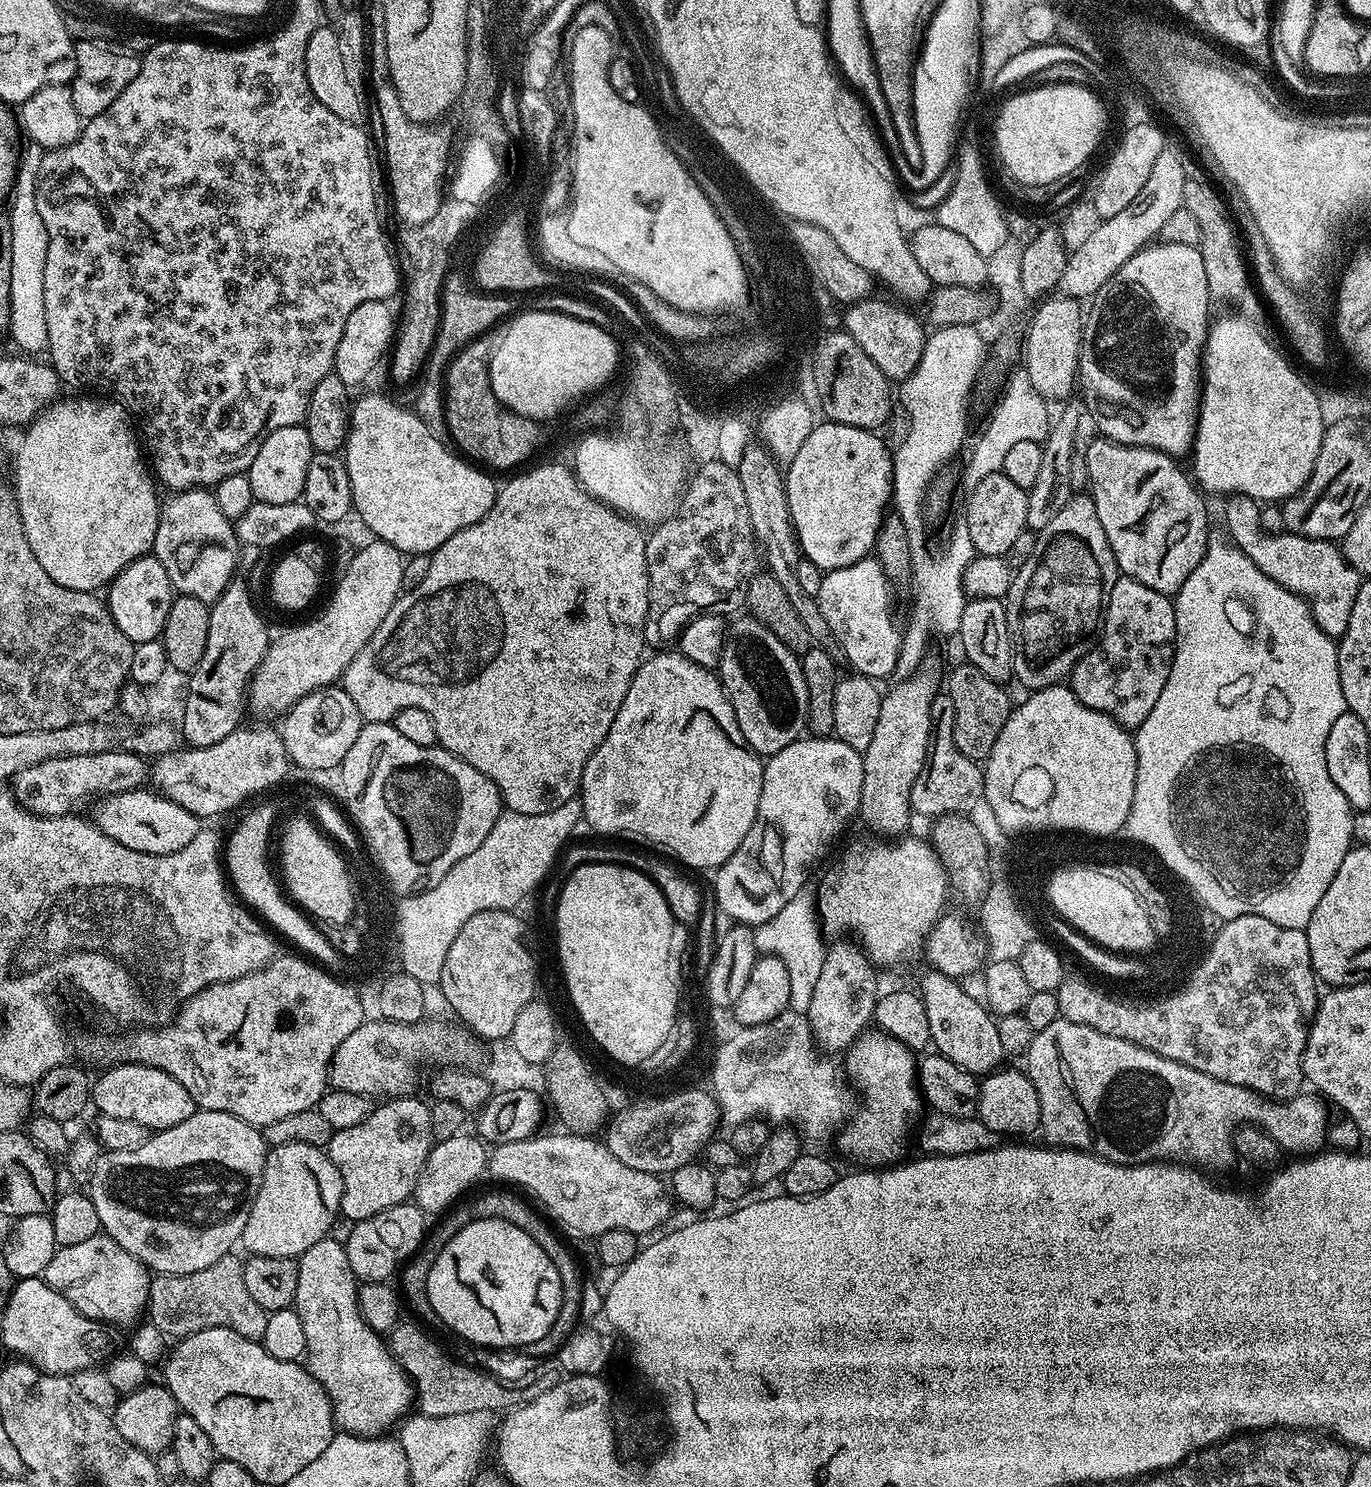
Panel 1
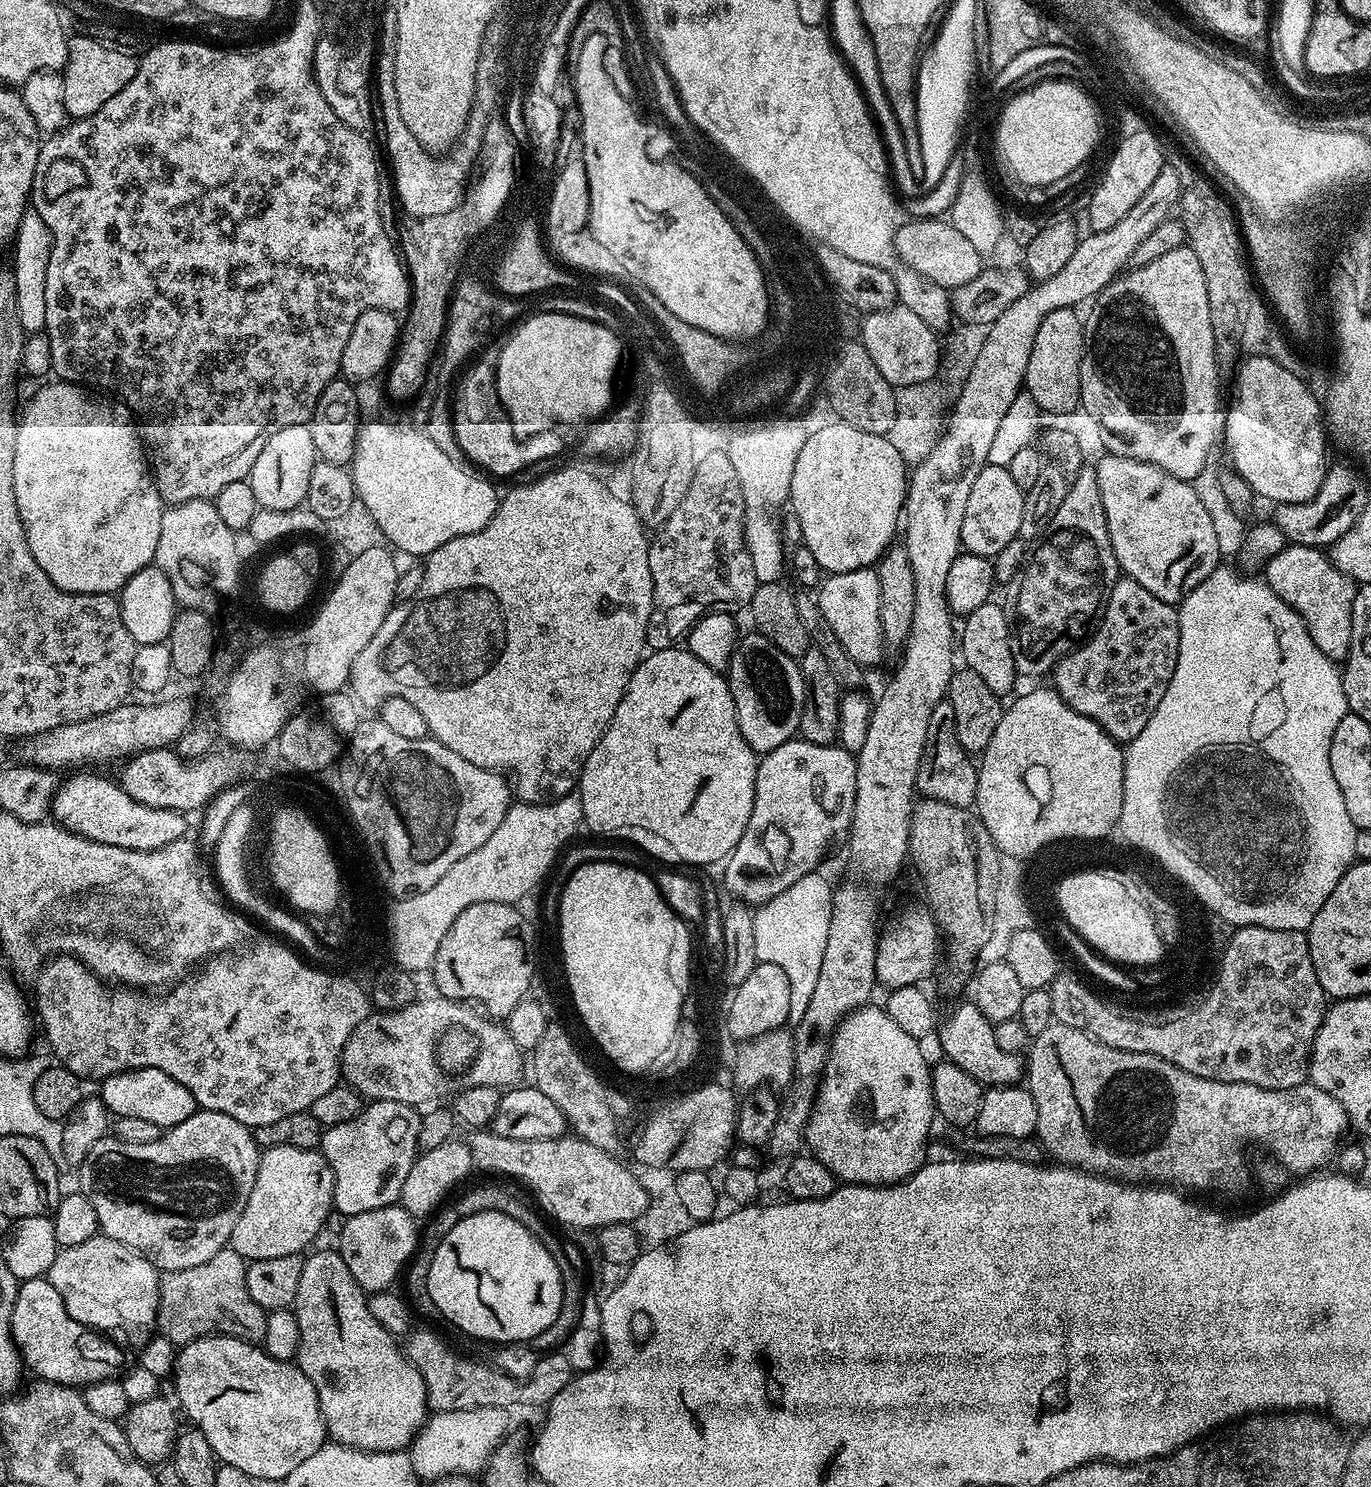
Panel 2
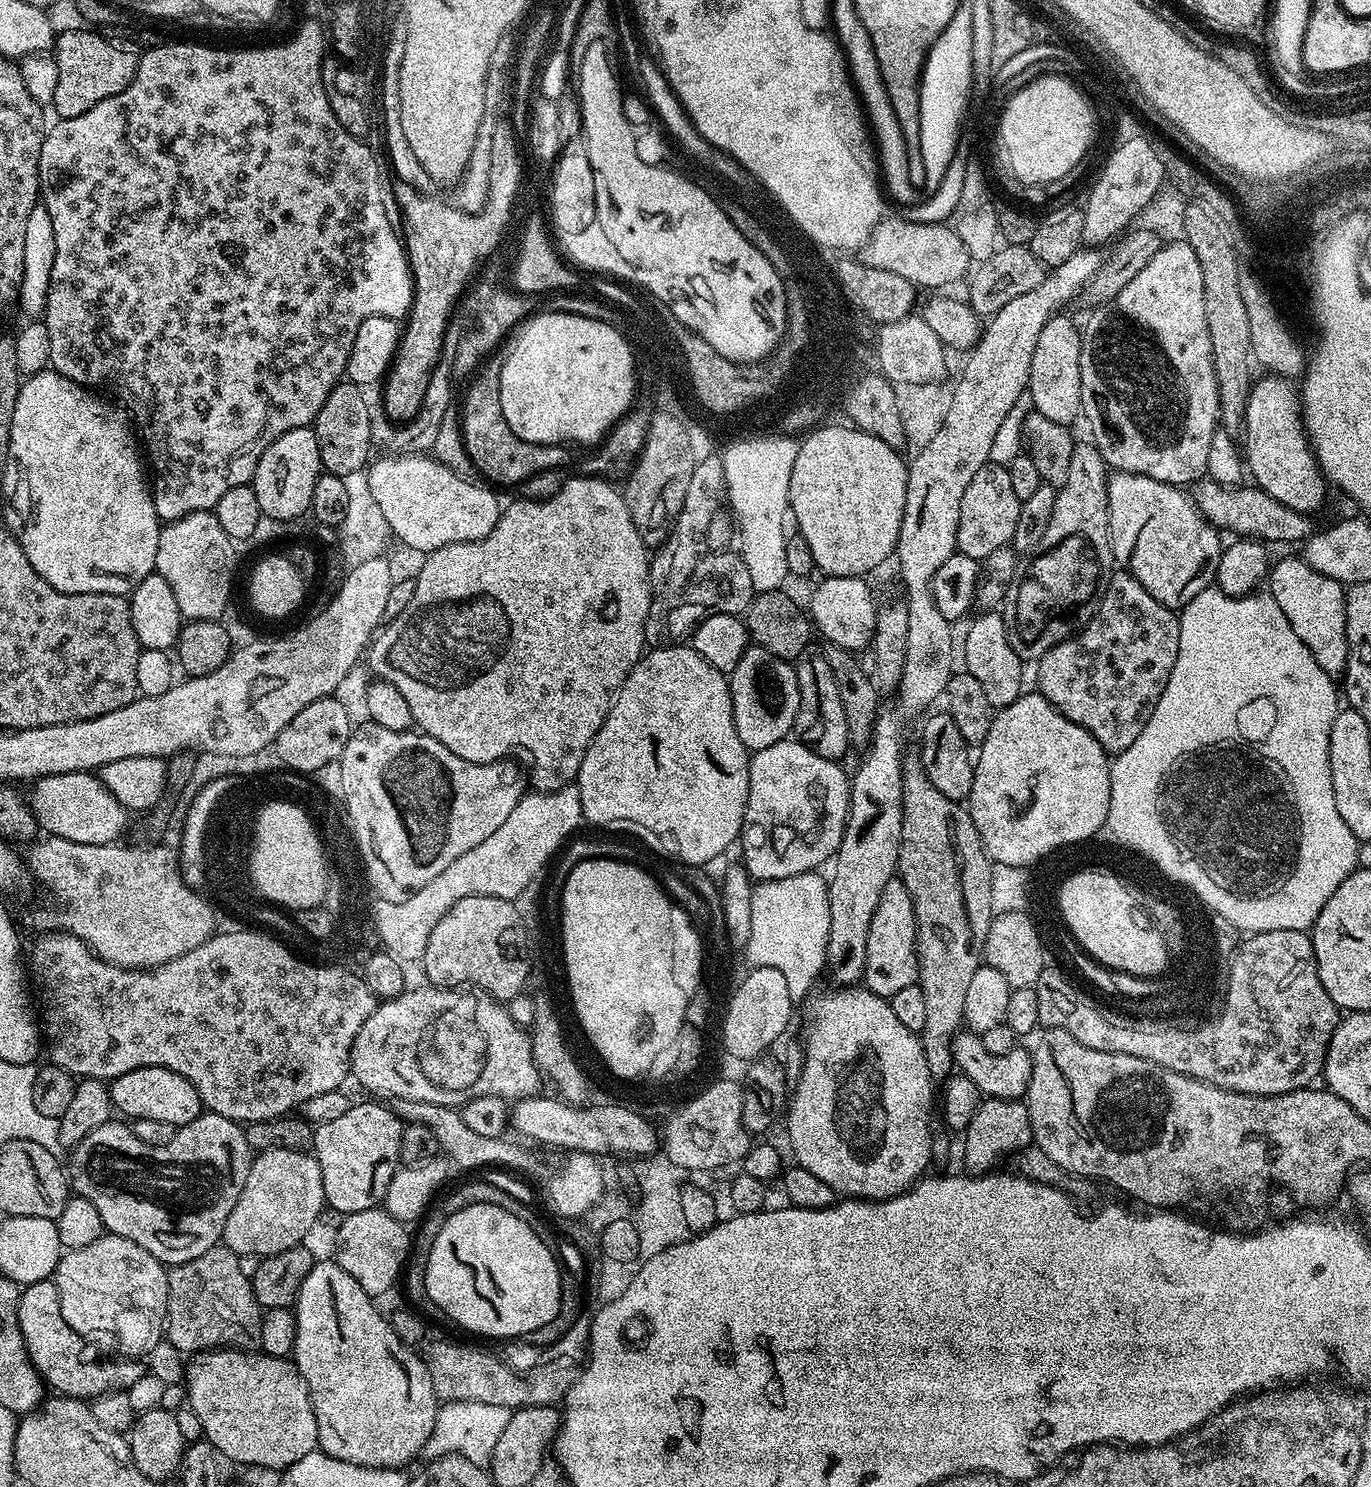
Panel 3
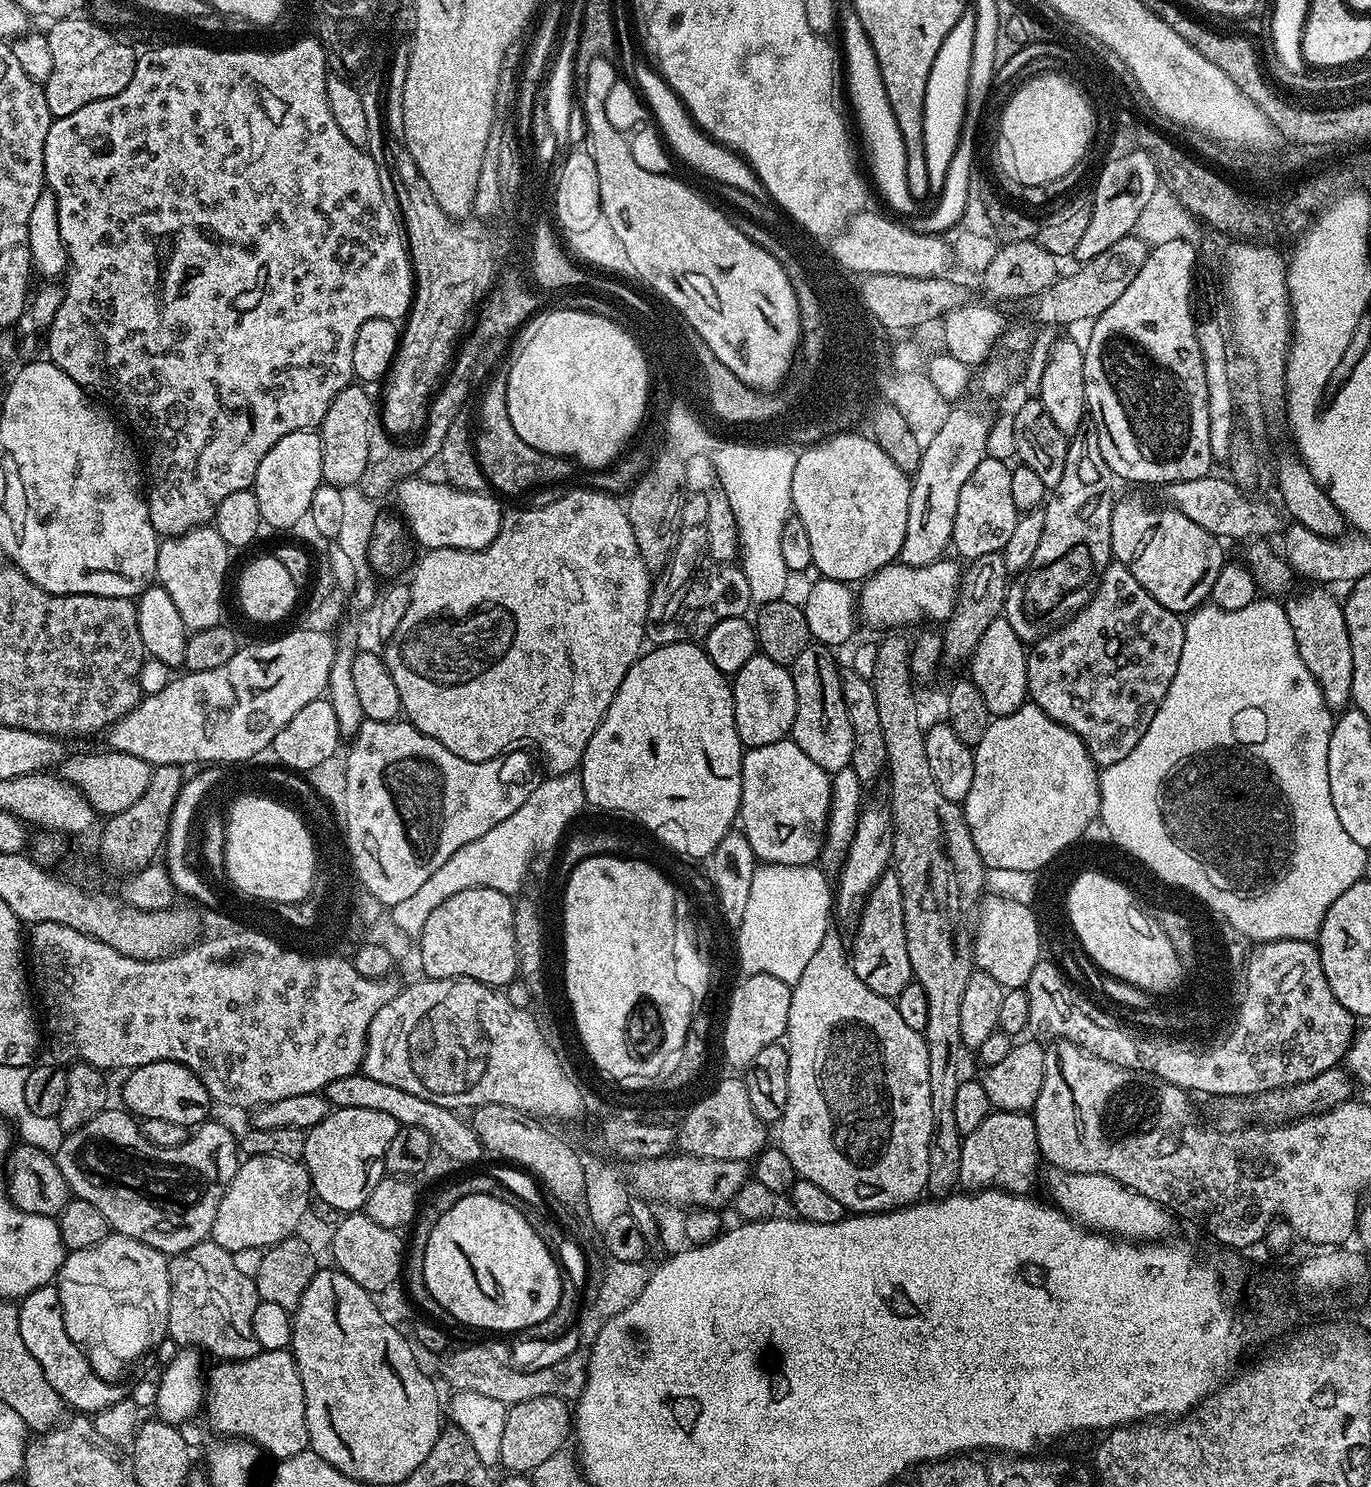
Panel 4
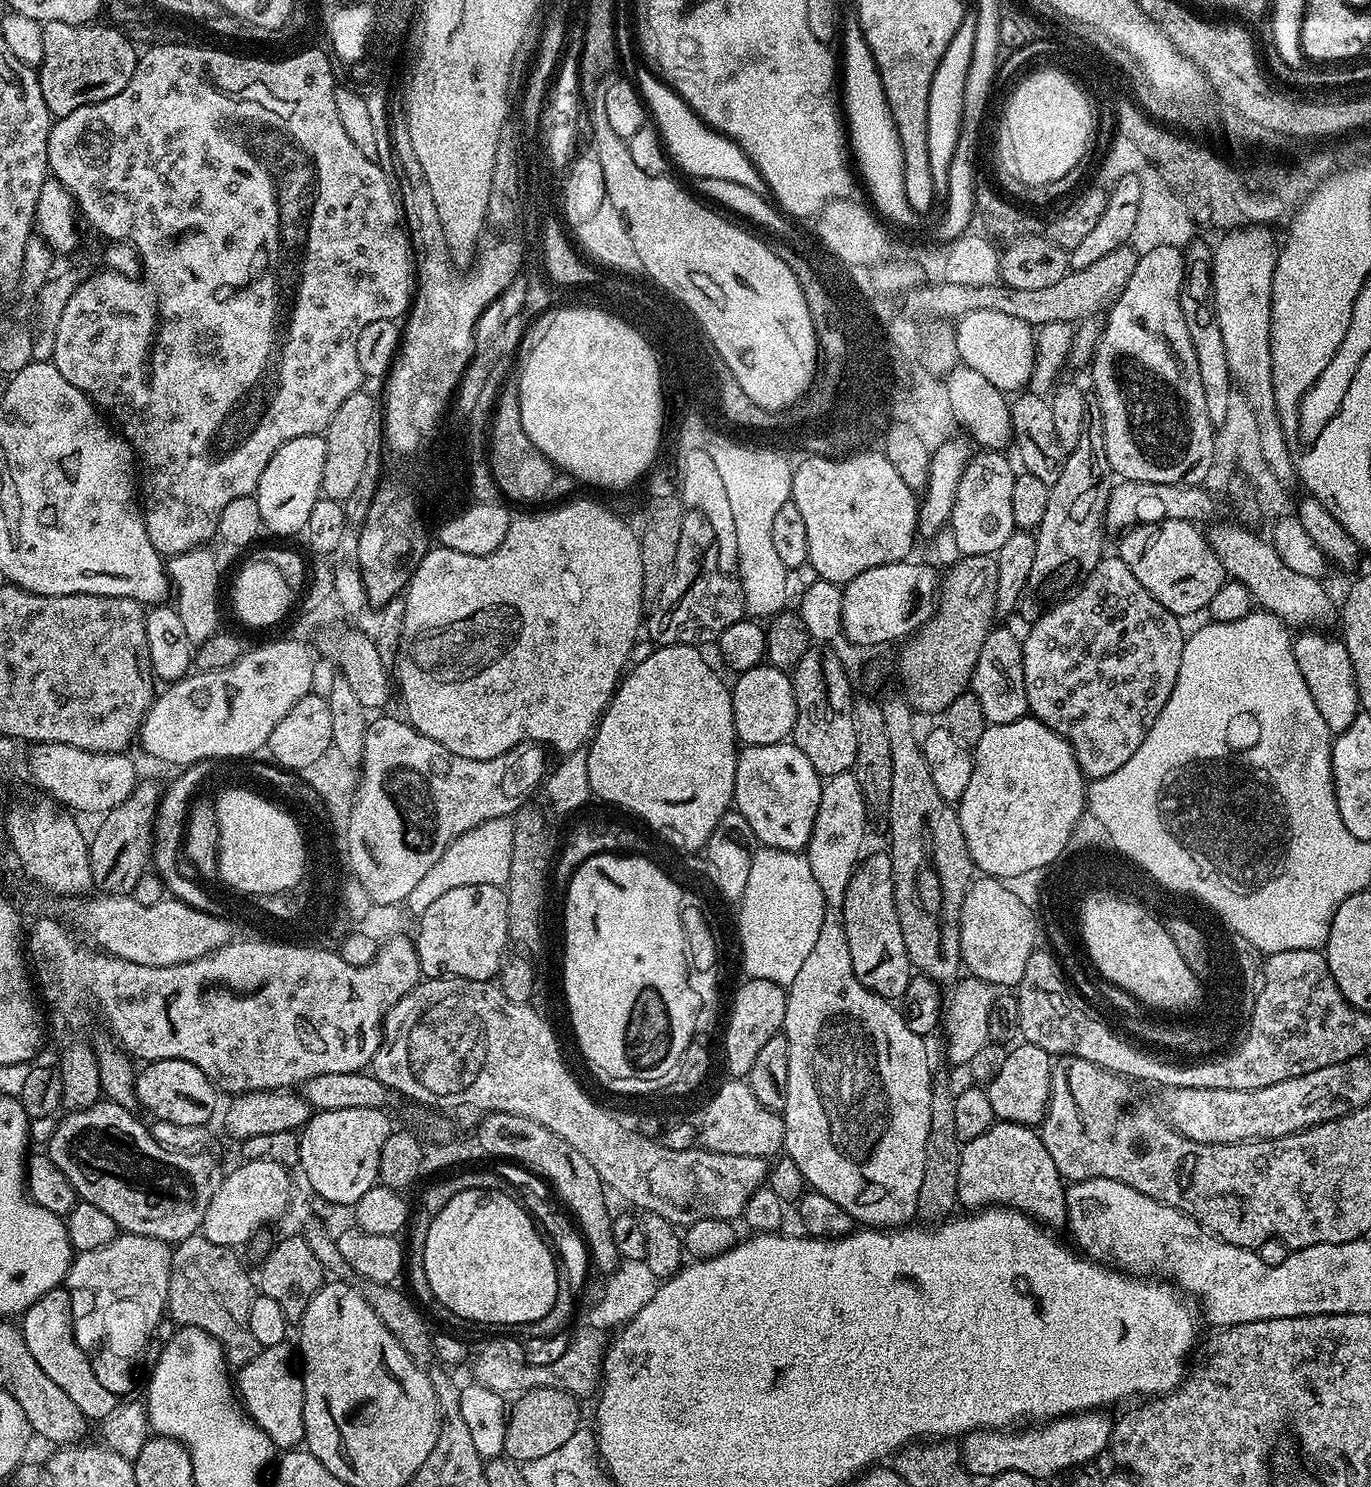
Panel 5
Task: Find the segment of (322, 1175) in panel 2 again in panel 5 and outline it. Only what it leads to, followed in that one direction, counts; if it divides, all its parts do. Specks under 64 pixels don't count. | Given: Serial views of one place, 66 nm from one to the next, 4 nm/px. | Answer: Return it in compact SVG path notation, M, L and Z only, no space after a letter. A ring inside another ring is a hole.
M244 1160L220 1181L202 1225L202 1235L218 1246L236 1248L244 1244L263 1224L276 1220L288 1208L292 1200L292 1175L289 1169L278 1162Z

